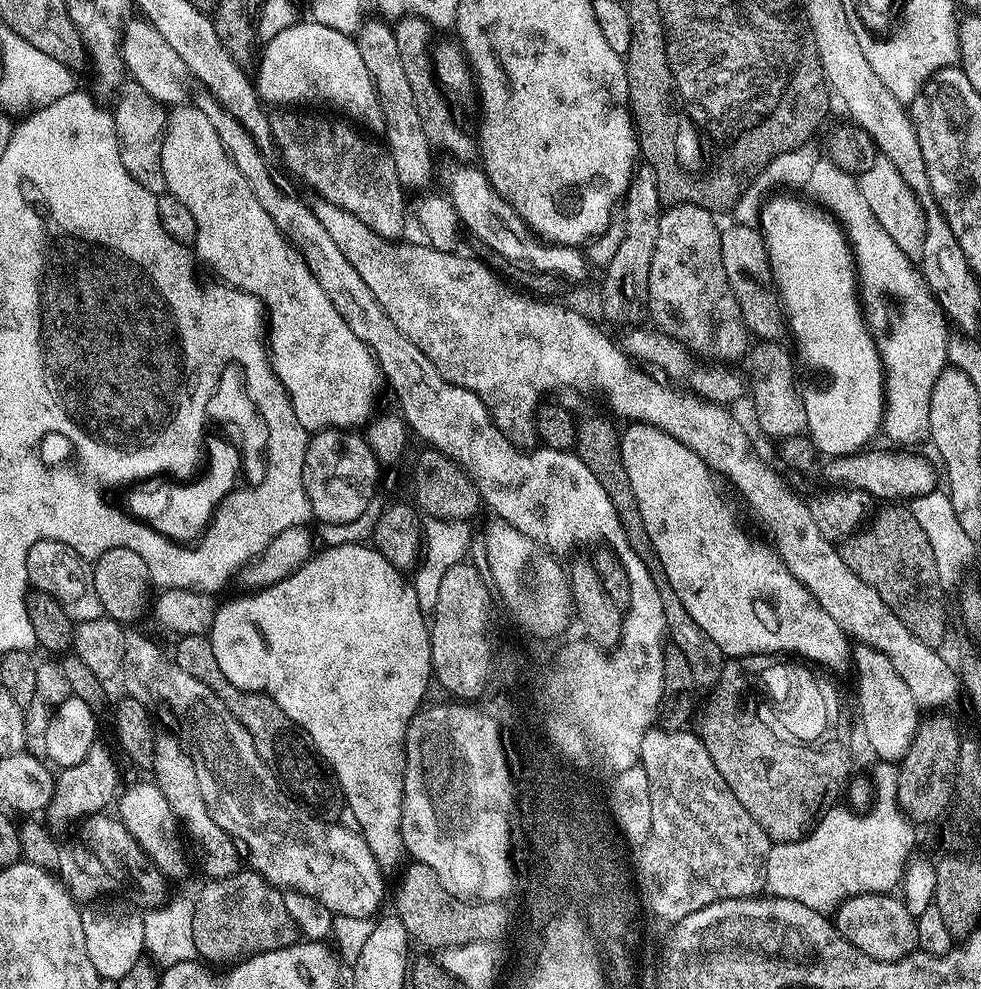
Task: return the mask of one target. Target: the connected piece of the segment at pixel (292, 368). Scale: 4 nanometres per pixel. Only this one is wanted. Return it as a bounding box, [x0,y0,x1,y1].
[162,103,382,434]

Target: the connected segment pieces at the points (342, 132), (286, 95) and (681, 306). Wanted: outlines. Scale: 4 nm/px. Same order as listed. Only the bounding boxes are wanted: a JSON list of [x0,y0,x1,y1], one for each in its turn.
[[268,107,406,241],[254,23,384,133],[646,204,750,366]]

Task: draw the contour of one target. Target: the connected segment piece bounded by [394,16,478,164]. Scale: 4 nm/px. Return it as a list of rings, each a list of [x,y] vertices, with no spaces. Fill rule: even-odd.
[[[407,16],[399,19],[394,28],[397,47],[401,54],[403,70],[413,88],[414,98],[417,99],[418,114],[421,117],[422,130],[426,133],[427,141],[435,151],[454,156],[459,163],[471,163],[478,154],[477,141],[460,126],[445,94],[440,88],[434,68],[434,44],[432,35],[434,30],[423,17]],[[473,158],[473,160],[471,160]]]

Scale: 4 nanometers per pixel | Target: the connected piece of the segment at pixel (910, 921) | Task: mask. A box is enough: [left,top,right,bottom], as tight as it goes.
[834,893,917,962]

